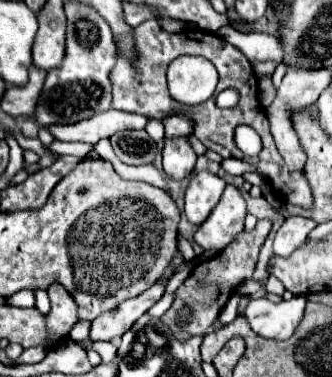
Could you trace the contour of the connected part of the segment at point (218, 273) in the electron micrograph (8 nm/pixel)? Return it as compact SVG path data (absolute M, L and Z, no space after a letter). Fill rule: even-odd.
M265 219L265 221L259 221L255 225L253 231L243 231L241 235L237 235L237 239L233 243L229 243L229 247L225 247L225 251L219 253L219 257L211 257L211 259L205 259L205 261L199 261L191 275L183 281L183 285L175 291L175 299L173 299L173 305L171 309L161 317L161 321L173 331L179 335L179 339L187 339L187 335L205 335L207 333L207 327L215 323L215 319L219 317L221 309L225 307L225 303L229 301L229 297L235 293L235 289L239 287L239 283L247 281L253 277L253 271L255 271L255 265L257 265L257 259L259 259L259 251L261 251L261 245L265 243L265 235L269 233L271 229L271 223ZM183 305L193 305L193 307L199 307L199 315L195 315L189 325L179 331L175 327L175 315L177 311L183 307Z

